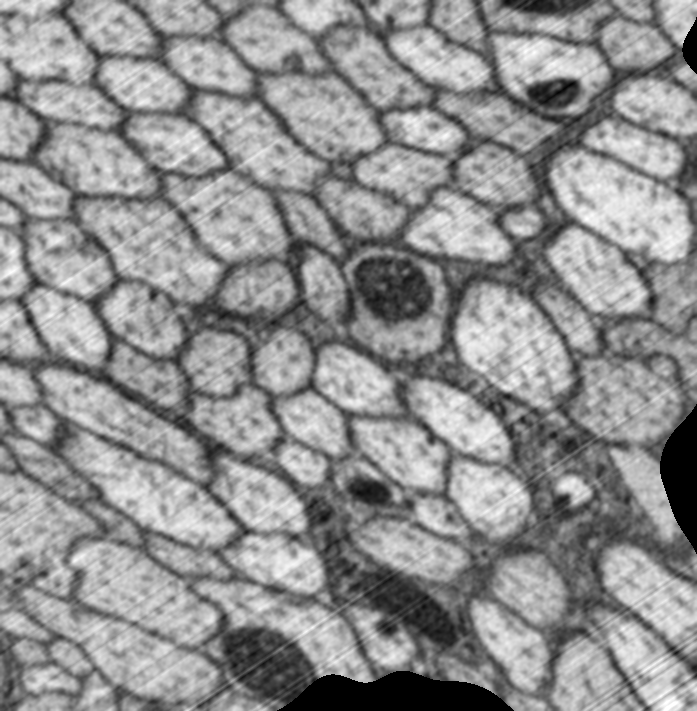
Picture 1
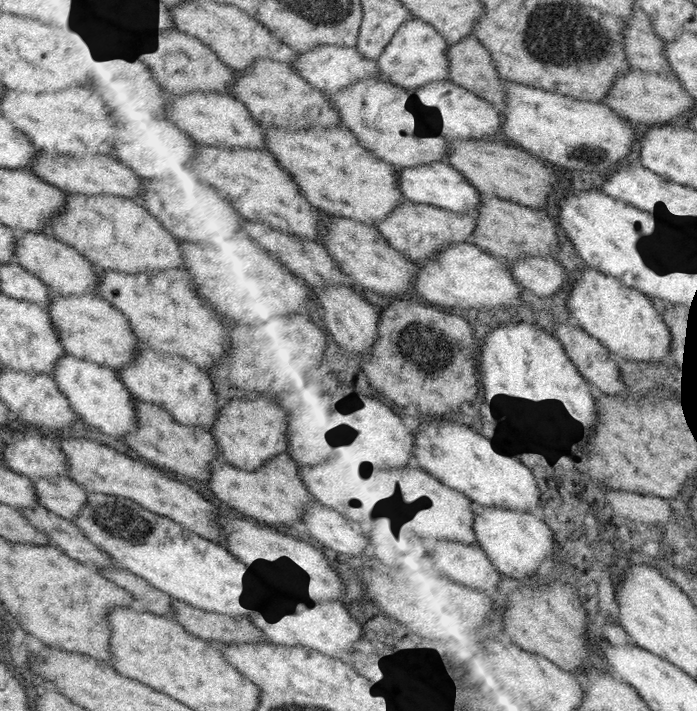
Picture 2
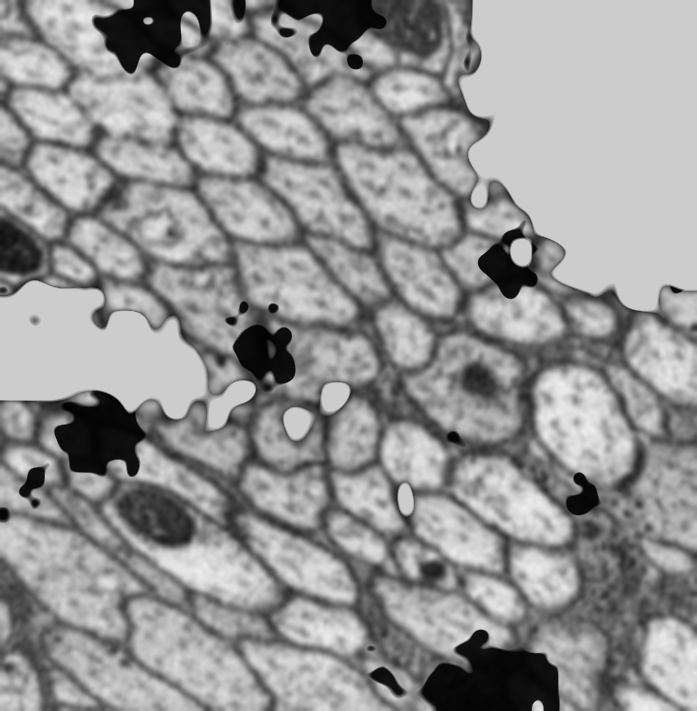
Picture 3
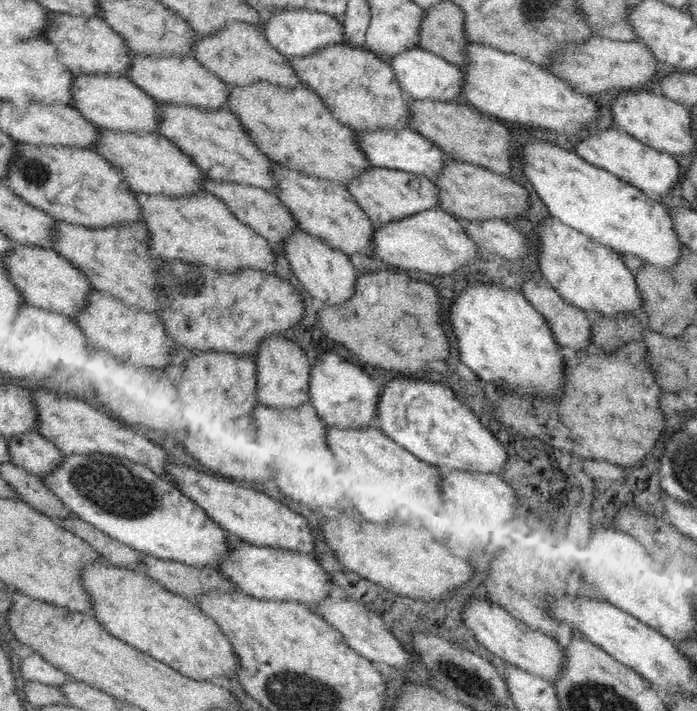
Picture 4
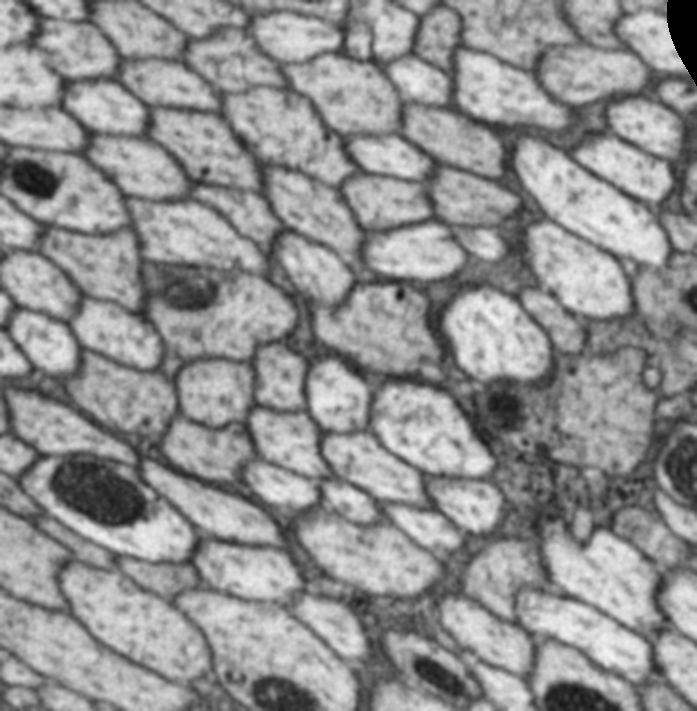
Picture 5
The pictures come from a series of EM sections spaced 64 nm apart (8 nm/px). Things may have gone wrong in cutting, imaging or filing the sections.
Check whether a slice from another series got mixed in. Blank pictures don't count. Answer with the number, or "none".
none

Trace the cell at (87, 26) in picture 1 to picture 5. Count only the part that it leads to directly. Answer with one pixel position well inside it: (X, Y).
(76, 50)

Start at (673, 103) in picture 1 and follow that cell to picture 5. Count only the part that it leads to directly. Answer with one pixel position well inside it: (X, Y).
(654, 128)

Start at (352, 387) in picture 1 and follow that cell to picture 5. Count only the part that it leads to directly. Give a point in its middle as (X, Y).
(338, 401)

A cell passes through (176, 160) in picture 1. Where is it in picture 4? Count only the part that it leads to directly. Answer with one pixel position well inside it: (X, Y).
(150, 164)

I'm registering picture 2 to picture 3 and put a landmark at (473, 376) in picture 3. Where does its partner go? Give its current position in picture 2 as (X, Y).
(413, 341)

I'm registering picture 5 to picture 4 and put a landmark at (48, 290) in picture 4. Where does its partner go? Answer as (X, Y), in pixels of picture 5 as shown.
(53, 300)

